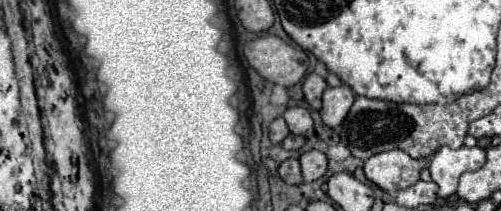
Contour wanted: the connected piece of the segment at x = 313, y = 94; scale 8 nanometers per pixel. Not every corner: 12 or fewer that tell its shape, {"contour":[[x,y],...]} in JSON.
{"contour":[[316,72],[302,86],[306,102],[320,110],[328,84]]}

